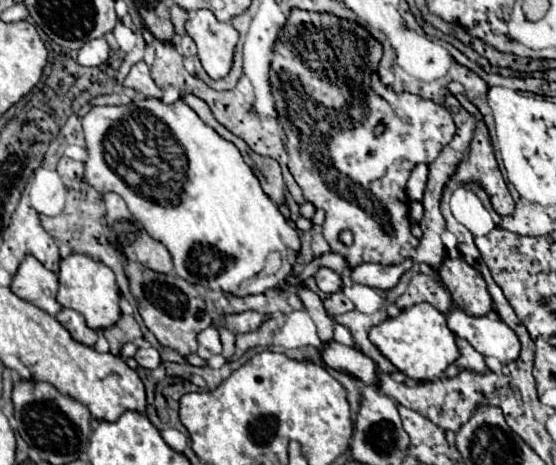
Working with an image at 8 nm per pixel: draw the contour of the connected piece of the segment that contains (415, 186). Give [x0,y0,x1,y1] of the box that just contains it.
[407,165,427,201]

